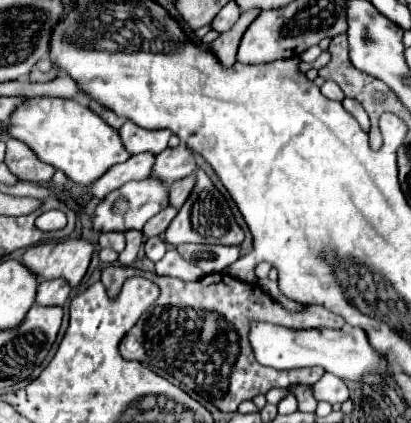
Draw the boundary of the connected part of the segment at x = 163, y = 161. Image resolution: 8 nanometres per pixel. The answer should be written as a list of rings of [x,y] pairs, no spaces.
[[[188,147],[166,149],[156,157],[152,167],[152,177],[162,179],[164,183],[174,183],[178,179],[184,179],[186,175],[192,175],[194,169],[196,161]]]

